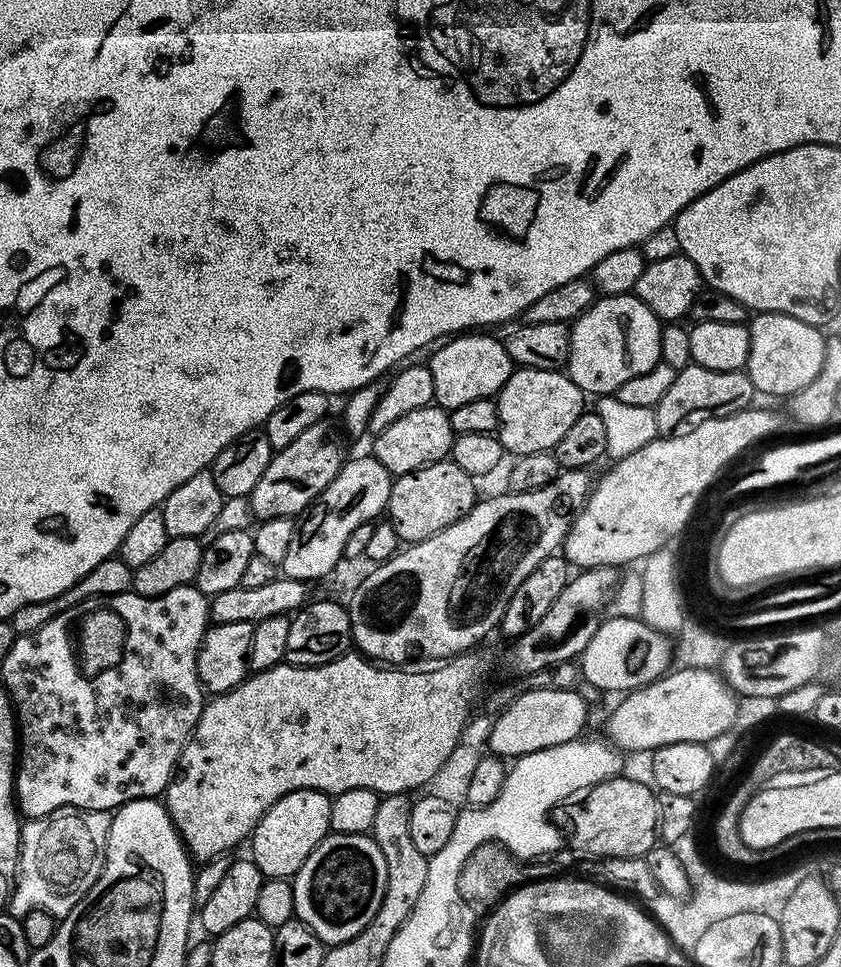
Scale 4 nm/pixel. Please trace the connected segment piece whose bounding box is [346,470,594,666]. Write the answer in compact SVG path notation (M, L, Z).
M564 470L554 477L546 486L540 489L530 490L529 492L512 492L504 490L501 496L492 496L489 500L484 498L477 499L476 505L470 509L458 522L446 526L438 534L426 538L417 544L409 544L403 550L391 556L382 564L375 565L371 570L372 573L357 586L352 592L352 597L346 600L346 607L349 614L350 626L352 627L351 643L363 655L367 656L373 662L383 662L388 666L404 666L415 656L425 656L428 662L444 662L449 658L467 653L475 646L479 640L484 640L493 631L499 629L500 619L510 602L514 598L514 590L522 586L522 582L528 575L537 568L537 566L546 559L547 556L553 555L563 545L564 539L568 536L568 530L574 523L574 517L584 508L584 503L588 501L588 494L594 487L593 477L588 477L589 473L585 470Z

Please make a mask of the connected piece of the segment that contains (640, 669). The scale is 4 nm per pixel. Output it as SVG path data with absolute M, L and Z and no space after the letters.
M607 617L593 640L586 646L580 668L584 671L583 681L594 686L599 692L620 692L632 690L665 675L674 660L674 644L665 633L652 629L640 618Z

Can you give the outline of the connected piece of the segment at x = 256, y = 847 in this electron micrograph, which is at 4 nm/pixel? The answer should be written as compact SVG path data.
M294 790L278 798L278 802L274 802L274 806L270 806L270 810L264 812L250 837L250 859L255 862L264 877L295 876L302 862L306 862L306 858L310 858L312 851L329 835L331 805L332 796L329 793L318 790Z

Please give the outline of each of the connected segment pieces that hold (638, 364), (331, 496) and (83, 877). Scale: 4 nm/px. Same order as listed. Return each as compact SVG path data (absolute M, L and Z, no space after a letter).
M635 294L627 296L600 296L586 311L572 321L568 334L568 363L566 374L592 398L610 396L616 393L622 382L635 378L637 374L646 374L661 363L662 322Z
M371 454L356 456L353 460L352 457L345 459L334 482L330 482L330 486L322 490L315 504L299 521L294 538L290 538L290 546L286 549L283 575L289 580L305 582L330 575L335 570L336 563L344 560L346 538L350 538L351 532L358 526L373 523L379 517L376 515L379 512L381 515L387 509L393 479L386 466L382 466L382 462L378 462Z
M60 807L49 815L33 817L21 827L20 860L9 897L8 912L23 919L30 911L42 910L55 918L63 918L85 896L100 878L104 869L105 846L113 815L106 811L86 811L84 808Z

